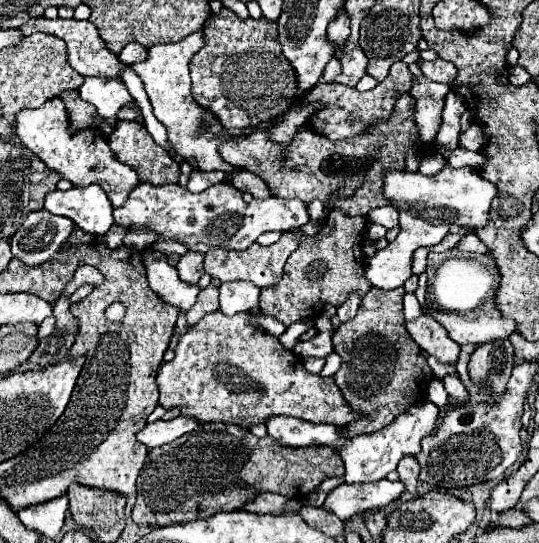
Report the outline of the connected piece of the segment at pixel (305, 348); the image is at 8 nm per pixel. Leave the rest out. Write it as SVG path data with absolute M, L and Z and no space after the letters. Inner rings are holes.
M323 314L315 320L315 326L319 330L317 338L311 338L307 342L297 342L293 346L293 352L295 356L299 358L305 358L305 356L315 356L315 358L327 358L331 352L333 352L333 344L331 344L331 336L333 336L333 330L331 330L331 322L329 318Z

